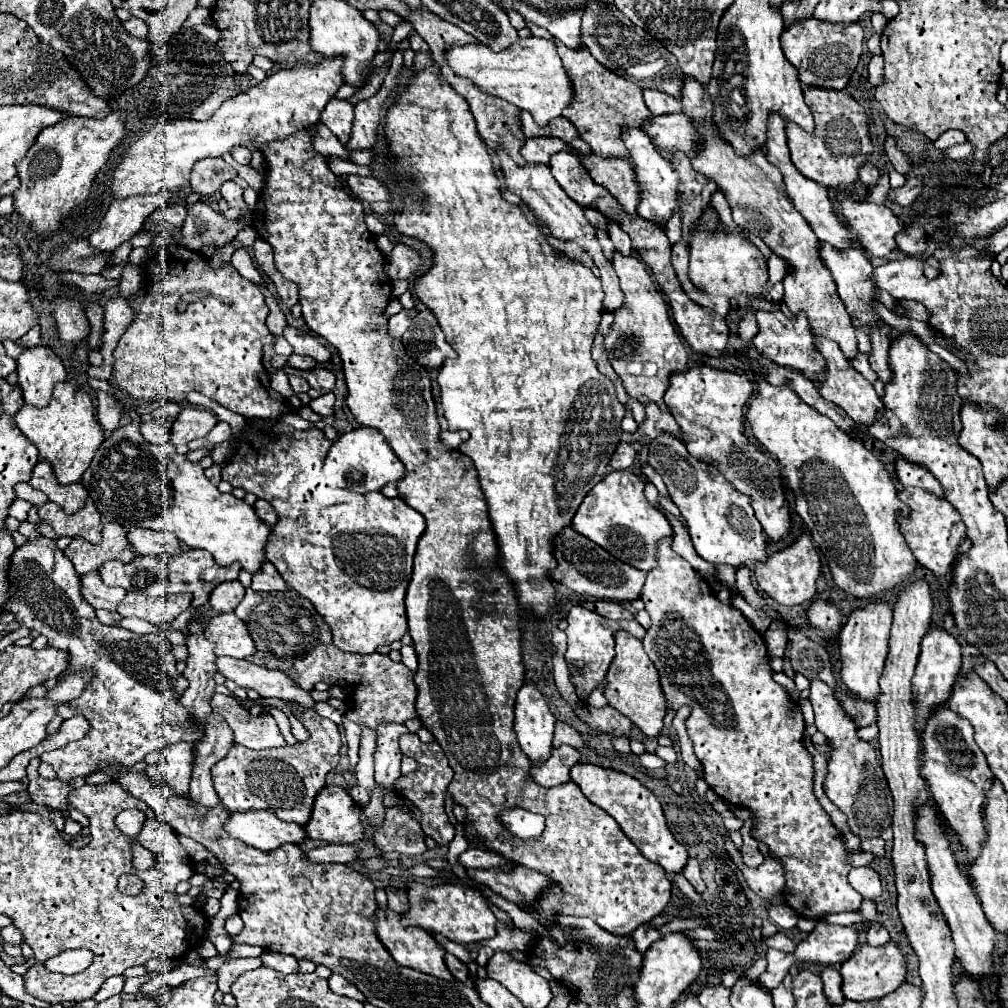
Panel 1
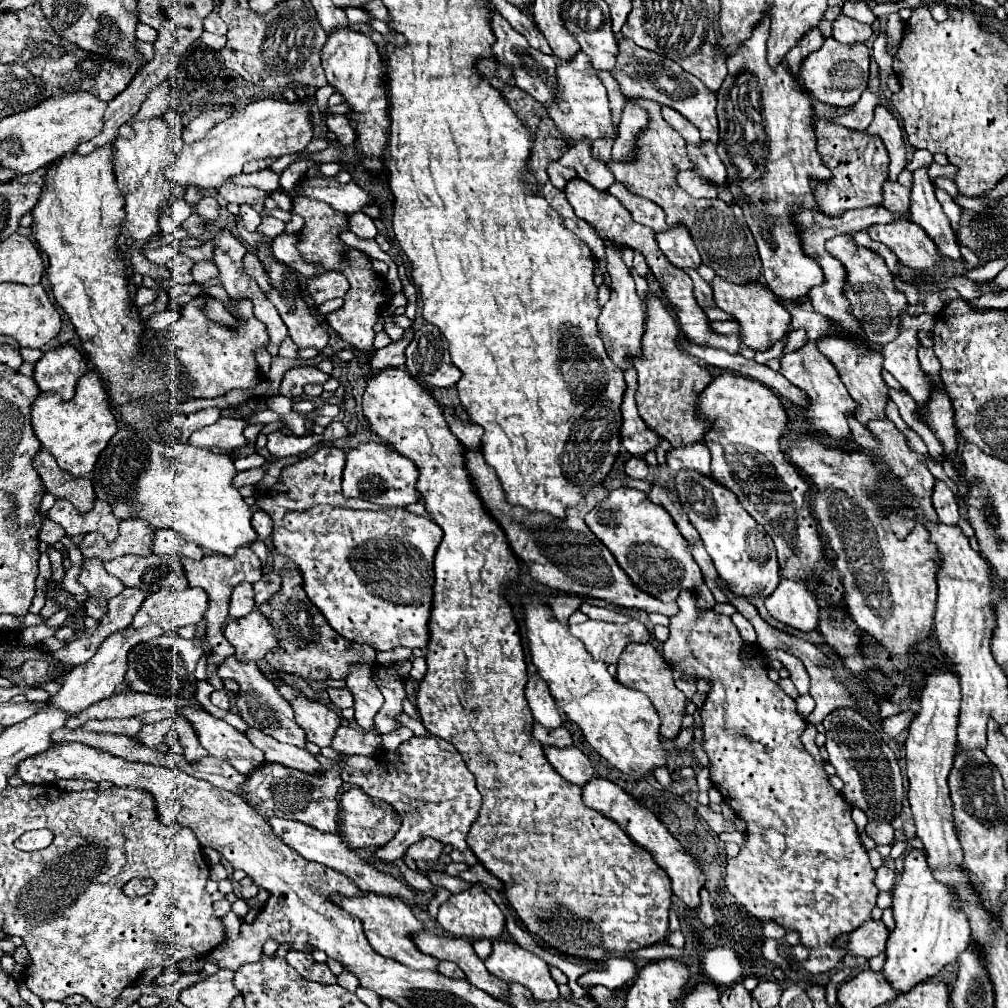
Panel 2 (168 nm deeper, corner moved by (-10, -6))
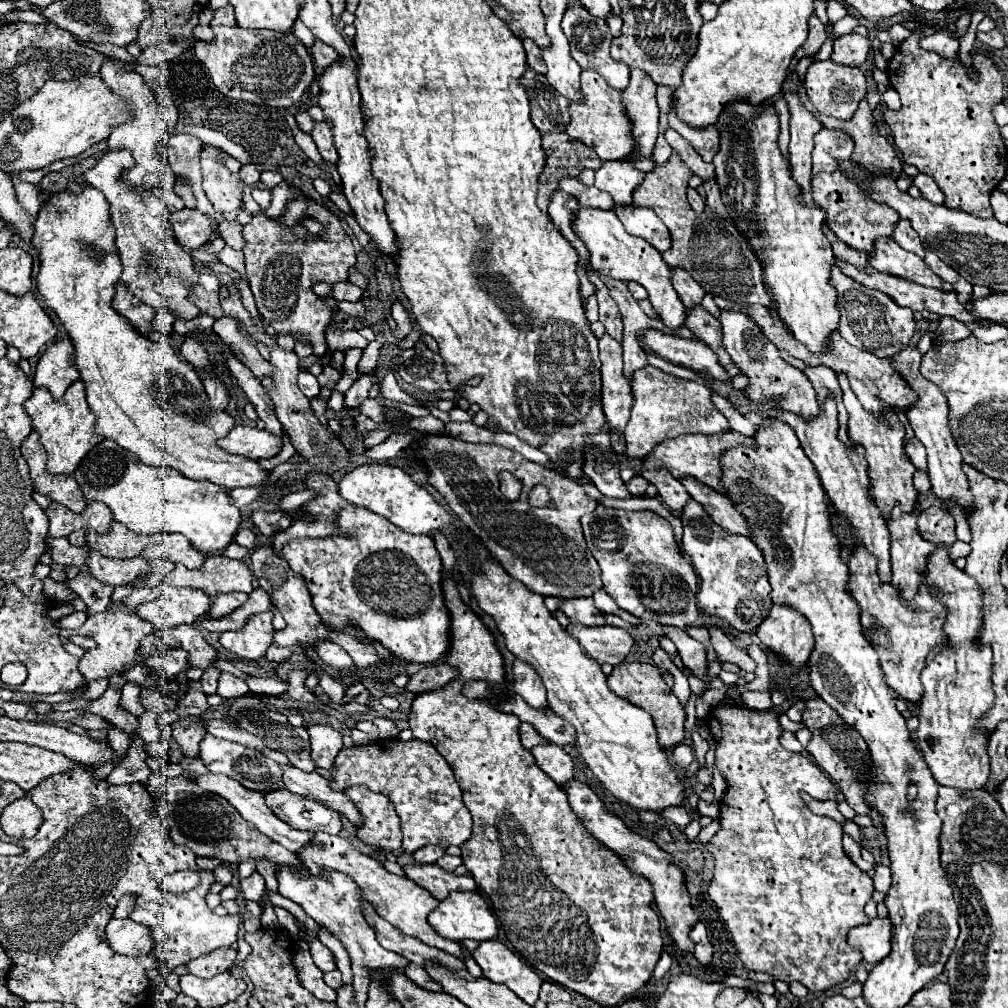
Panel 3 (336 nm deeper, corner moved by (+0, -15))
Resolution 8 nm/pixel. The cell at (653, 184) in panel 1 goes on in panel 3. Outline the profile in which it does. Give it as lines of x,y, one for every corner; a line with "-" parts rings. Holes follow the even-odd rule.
670,268
670,270
672,270
672,286
676,288
684,308
690,310
692,306
700,304
700,300
706,294
704,288
696,284
696,280
692,280
692,276
688,276
688,272
684,272
682,268

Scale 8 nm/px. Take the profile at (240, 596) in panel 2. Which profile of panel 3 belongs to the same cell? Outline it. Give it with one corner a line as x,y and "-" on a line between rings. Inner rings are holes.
230,592
230,594
218,594
212,610
208,612
212,618
220,618
220,616
228,616
232,614
236,608
240,608
240,604
244,604
248,598
248,594
244,592

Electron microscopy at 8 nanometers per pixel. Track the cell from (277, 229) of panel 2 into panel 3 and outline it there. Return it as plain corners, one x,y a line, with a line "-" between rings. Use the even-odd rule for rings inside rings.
298,198
288,204
288,210
280,222
272,222
264,212
258,212
250,224
244,226
242,236
246,240
246,274
252,294
256,298
256,308
262,314
266,326
284,336
294,336
296,340
306,340
312,344
316,356
326,352
326,326
332,320
330,306
324,304
312,292
314,282
348,282
348,271
356,264
356,252
350,236
340,226
338,218
324,206
310,198
-
302,216
312,216
326,224
326,240
302,242
292,234
284,234
284,226
294,226

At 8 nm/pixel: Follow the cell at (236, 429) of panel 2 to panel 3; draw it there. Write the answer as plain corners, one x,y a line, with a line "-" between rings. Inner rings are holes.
234,426
228,432
228,436
218,440
218,444
230,454
248,456
250,460
260,460
260,458
276,456
282,448
282,438
266,430
258,430
250,426

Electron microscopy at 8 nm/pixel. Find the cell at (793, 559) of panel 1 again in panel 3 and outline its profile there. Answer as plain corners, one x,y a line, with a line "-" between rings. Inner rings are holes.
774,604
766,620
756,628
756,634
764,648
770,648
790,660
784,670
786,674
798,672
800,666
808,662
814,648
814,634
808,620
804,620
796,608
788,606

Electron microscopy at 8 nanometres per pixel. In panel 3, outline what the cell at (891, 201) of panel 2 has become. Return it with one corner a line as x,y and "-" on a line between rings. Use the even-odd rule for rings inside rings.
898,220
892,238
908,252
916,252
920,258
924,258
924,246
920,244
920,238
916,236
916,232
912,230
912,226
908,224
908,220

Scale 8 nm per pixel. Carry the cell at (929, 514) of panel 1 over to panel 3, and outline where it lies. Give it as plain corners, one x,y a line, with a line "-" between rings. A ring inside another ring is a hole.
948,544
938,546
938,552
932,552
928,558
928,582
942,590
942,604
948,606
948,622
944,624
948,642
938,654
928,654
928,662
922,672
924,696
916,736
918,748
922,750
938,784
972,790
984,788
990,774
988,732
978,730
978,722
996,700
992,692
992,646
980,642
984,626
982,588
972,576
954,566
948,548

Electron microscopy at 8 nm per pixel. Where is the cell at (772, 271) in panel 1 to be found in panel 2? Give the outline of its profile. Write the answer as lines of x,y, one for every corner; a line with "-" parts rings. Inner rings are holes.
766,19
754,29
754,35
742,45
730,59
728,59
728,75
718,91
718,123
720,123
720,141
718,141
718,155
728,171
728,189
734,197
734,203
742,207
744,219
756,239
764,279
770,291
780,297
782,301
806,297
808,291
820,283
824,283
824,271
820,263
808,257
802,249
800,229
794,221
798,209
820,211
820,205
814,199
812,181
828,181
830,169
824,167
814,139
814,107
812,95
800,89
796,77
788,75
790,71
784,65
772,69
766,61
766,39
768,27

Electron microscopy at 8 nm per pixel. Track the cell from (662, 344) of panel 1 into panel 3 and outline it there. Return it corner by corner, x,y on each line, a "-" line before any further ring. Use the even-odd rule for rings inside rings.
644,366
632,374
632,392
634,406
624,428
626,456
630,458
646,456
656,444
662,444
668,438
682,434
720,434
728,430
728,420
712,404
712,392
700,382
682,380
660,368

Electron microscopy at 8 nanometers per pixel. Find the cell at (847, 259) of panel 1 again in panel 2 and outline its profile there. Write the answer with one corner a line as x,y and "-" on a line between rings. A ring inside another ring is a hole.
923,313
919,316
902,315
902,331
900,339
884,345
884,369
896,377
896,381
912,395
920,409
926,407
932,395
932,385
926,381
920,363
918,363
918,337
916,333
924,330
931,332
936,318
934,315

